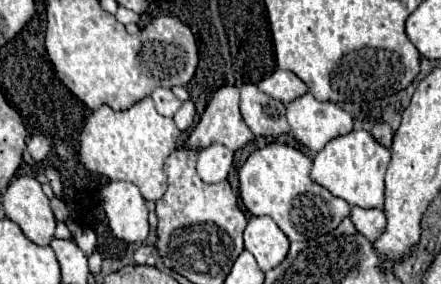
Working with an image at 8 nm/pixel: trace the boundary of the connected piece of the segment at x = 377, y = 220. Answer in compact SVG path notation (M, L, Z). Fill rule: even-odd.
M352 207L352 215L350 215L354 227L368 239L368 241L376 241L380 237L380 233L386 227L386 217L382 213L382 209L364 209L364 207Z

